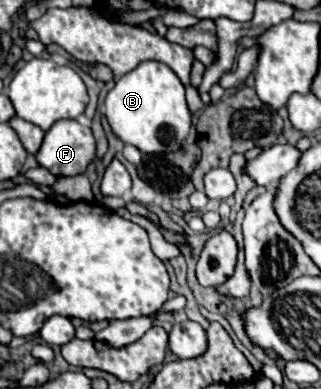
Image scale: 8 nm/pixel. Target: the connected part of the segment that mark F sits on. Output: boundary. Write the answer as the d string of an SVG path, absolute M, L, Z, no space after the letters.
M58 120L44 134L42 146L36 152L36 162L52 172L54 176L76 176L86 170L86 166L94 160L94 136L92 130L80 126L76 120Z

